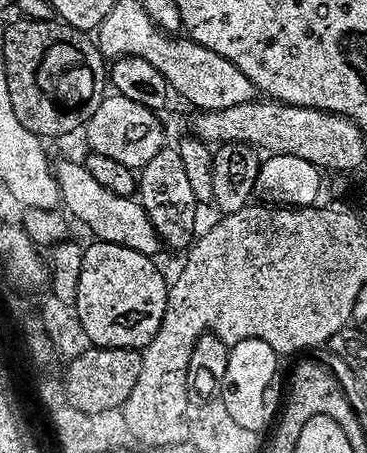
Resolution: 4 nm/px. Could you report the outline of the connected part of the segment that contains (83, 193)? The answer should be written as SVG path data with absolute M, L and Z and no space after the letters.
M56 162L54 171L57 184L60 186L60 201L63 209L69 215L72 213L93 234L91 236L93 239L109 242L110 244L118 244L122 248L130 248L134 252L142 252L150 259L157 257L156 253L162 250L160 234L154 228L154 224L144 207L140 205L135 197L123 198L114 192L110 192L110 188L102 188L102 184L98 184L98 180L94 180L94 176L90 176L87 165L81 163L79 166L76 162L60 162L58 164Z

